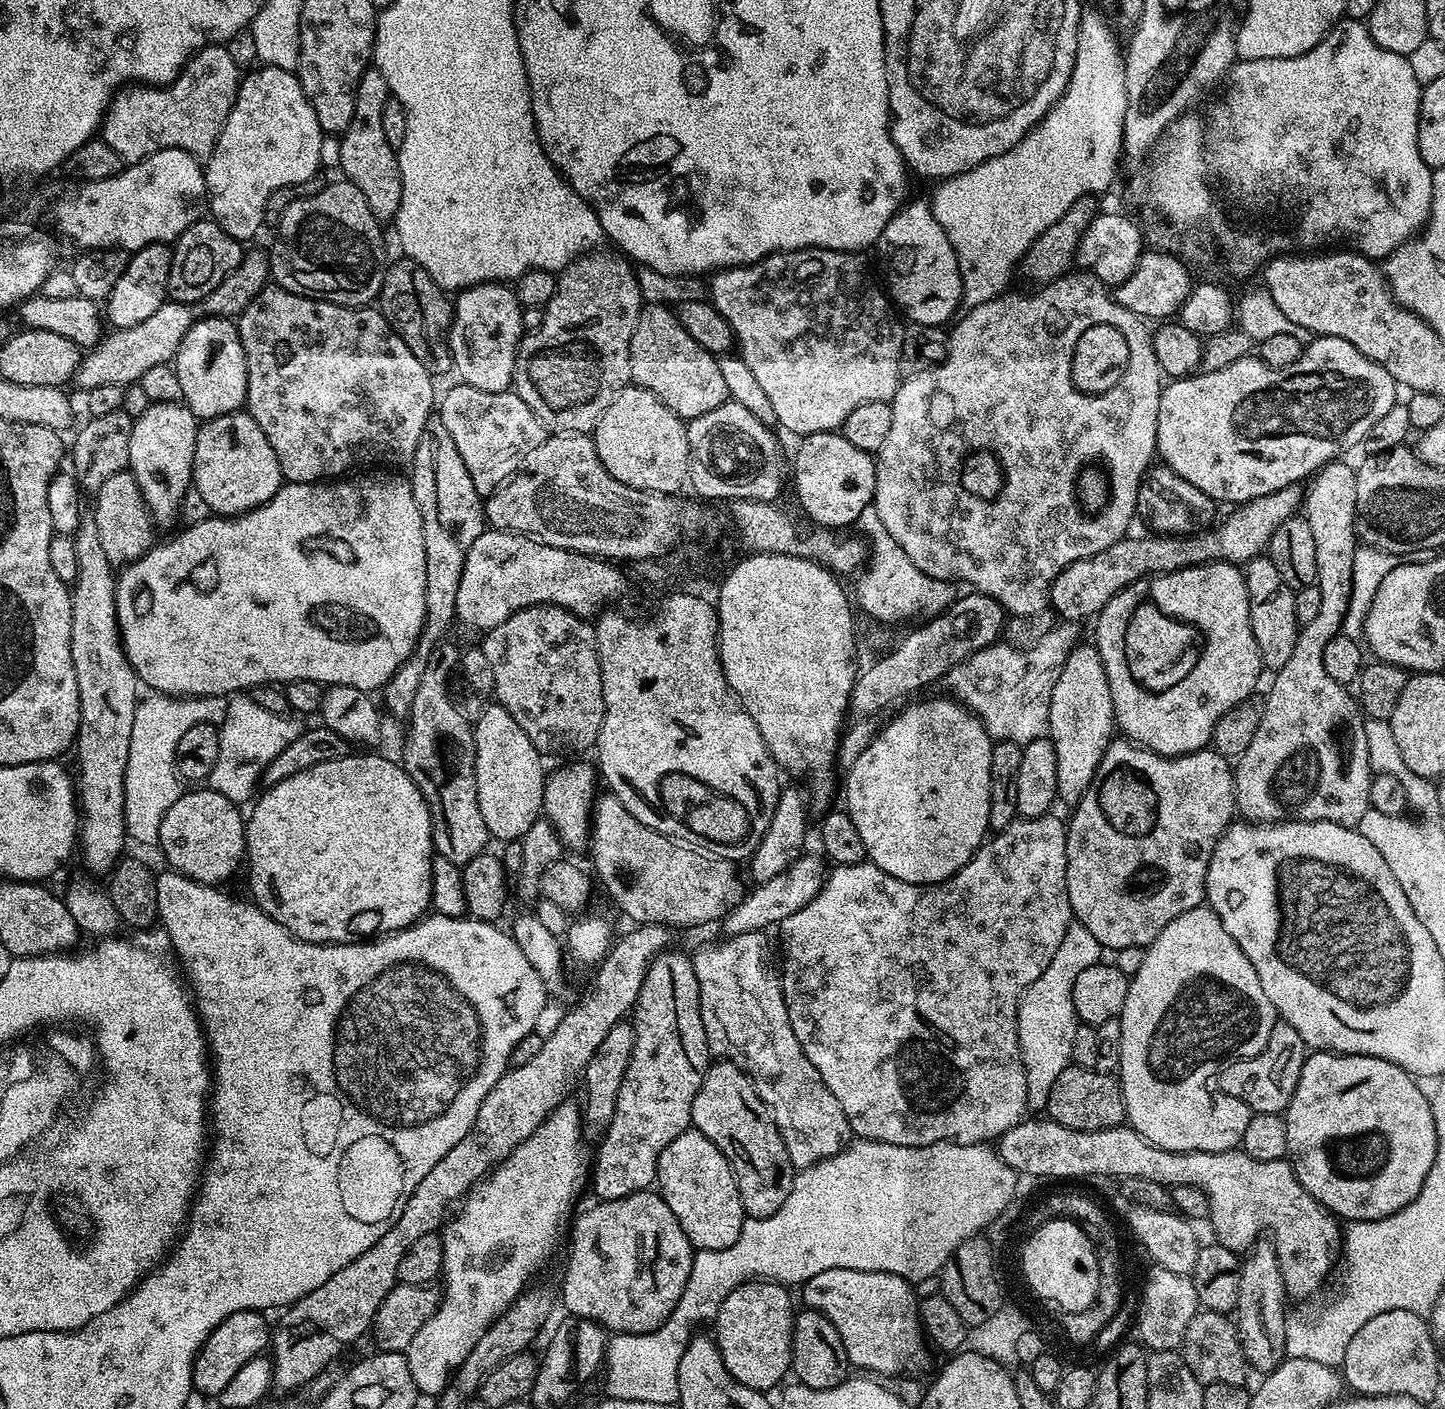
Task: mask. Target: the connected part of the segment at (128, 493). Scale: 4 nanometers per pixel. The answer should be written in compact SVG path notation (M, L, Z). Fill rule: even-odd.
M130 470L110 474L106 482L94 493L96 509L91 509L94 526L98 526L98 539L102 542L102 551L114 566L132 564L142 554L152 549L154 525L152 515L142 498L142 490Z

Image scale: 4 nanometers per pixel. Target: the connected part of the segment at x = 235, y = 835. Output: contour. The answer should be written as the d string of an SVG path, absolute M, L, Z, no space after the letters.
M196 786L193 792L181 791L178 802L166 810L166 818L162 818L160 827L160 839L158 848L164 851L164 856L168 859L169 869L181 872L192 880L197 880L199 884L211 884L213 886L223 885L223 880L228 880L236 871L241 871L246 860L246 849L244 846L244 830L246 827L245 817L240 817L241 810L238 804L230 798L223 797L216 793L209 786Z

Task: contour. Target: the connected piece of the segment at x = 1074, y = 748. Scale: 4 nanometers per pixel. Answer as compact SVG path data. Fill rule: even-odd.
M1077 643L1058 674L1058 682L1054 682L1046 729L1058 758L1056 794L1068 806L1074 806L1080 801L1082 794L1086 794L1098 770L1098 762L1102 762L1102 754L1106 754L1114 739L1112 728L1114 729L1116 719L1110 698L1110 682L1106 678L1106 666L1102 666L1102 658L1095 643L1084 643Z

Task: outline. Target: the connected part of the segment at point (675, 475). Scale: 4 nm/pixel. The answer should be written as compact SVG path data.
M635 386L623 388L618 398L606 406L606 414L602 414L594 429L594 439L602 466L626 486L647 492L676 494L683 484L685 487L689 483L688 425L670 410L670 406L666 406L666 402L654 398L650 390Z

